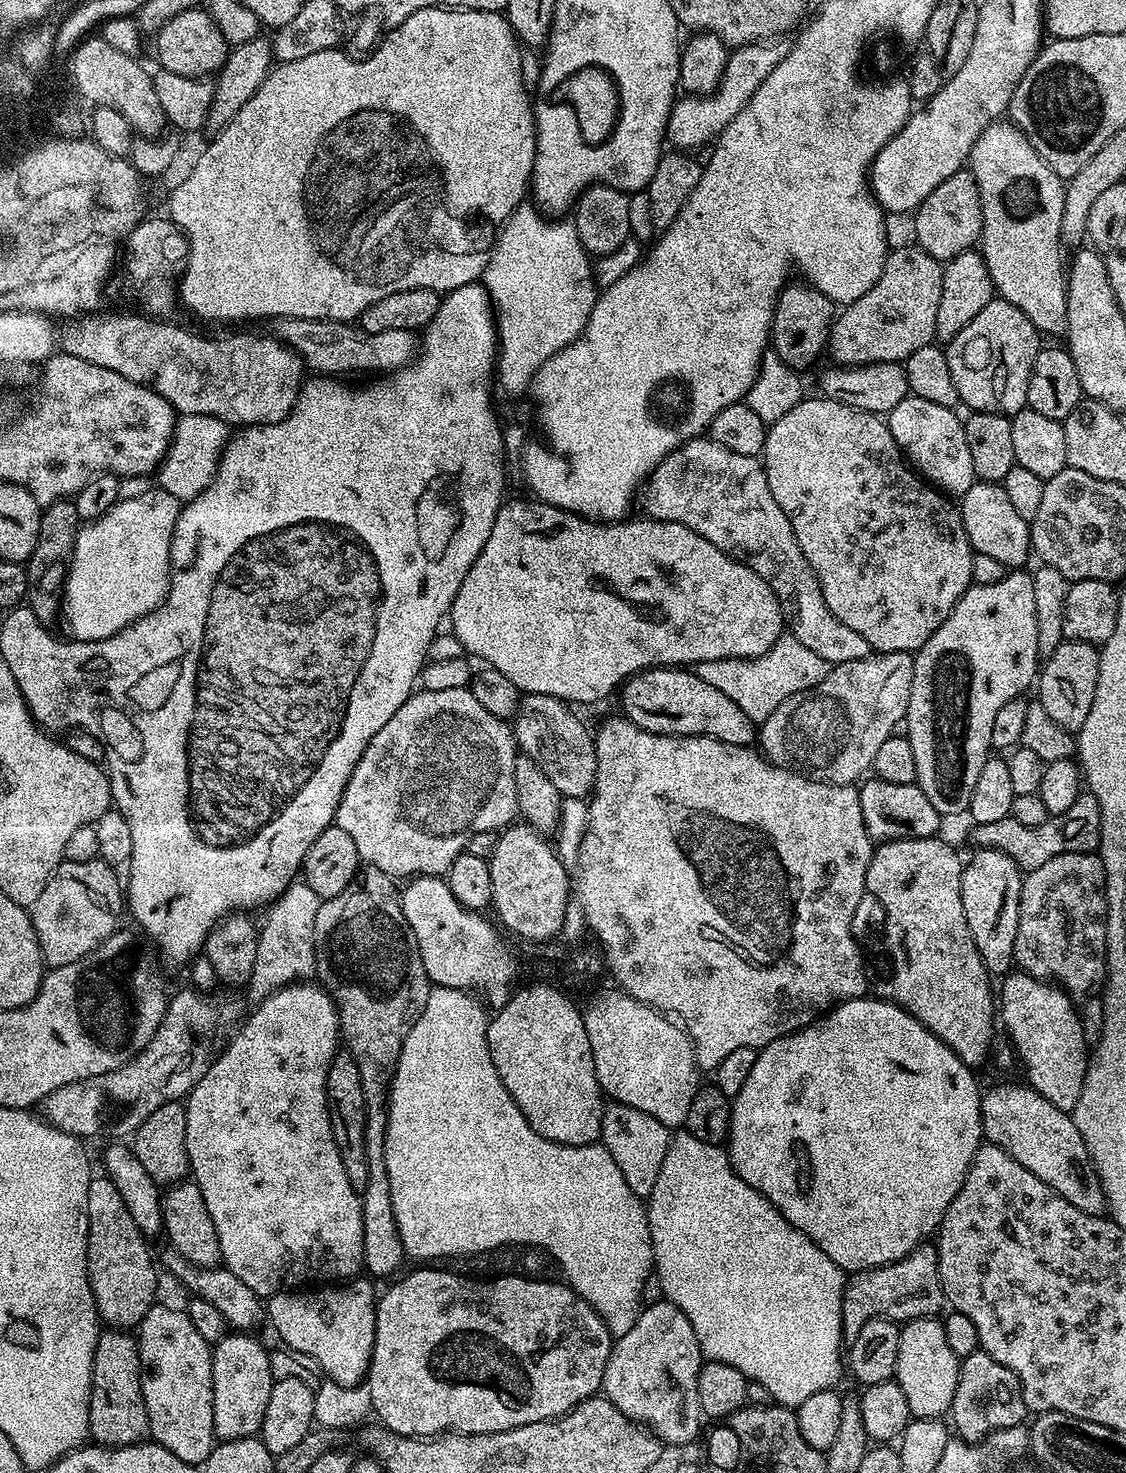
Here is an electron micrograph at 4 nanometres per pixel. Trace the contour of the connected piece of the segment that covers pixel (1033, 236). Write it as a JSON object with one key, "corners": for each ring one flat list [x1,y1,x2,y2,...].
{"corners":[[997,122,982,130,978,142,974,142,974,150,968,156,968,164,974,174,974,182,978,182,978,194,982,198,984,225,980,231,978,248,990,270,995,295,1018,306,1018,310,1030,318,1037,332,1063,333,1068,323,1066,260,1060,257,1065,181,1054,174,1054,170,1050,170,1038,150,1030,146,1022,130,1011,122]]}

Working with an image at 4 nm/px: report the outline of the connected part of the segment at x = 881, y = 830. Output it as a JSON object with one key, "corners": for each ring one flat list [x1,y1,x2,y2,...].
{"corners":[[875,778,868,779,859,785,858,791,862,818,871,840,887,842,906,838,930,838,941,831,939,829,942,823,940,812,934,810,934,806,930,806,930,798,922,794,919,784,899,784]]}

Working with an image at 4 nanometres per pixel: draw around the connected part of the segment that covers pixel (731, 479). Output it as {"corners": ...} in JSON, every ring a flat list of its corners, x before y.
{"corners":[[711,438,690,440,674,449,653,470,643,489,642,500,643,496,644,508,648,511,645,513,651,519,678,522,702,534,723,552,735,553,743,563,754,569,758,578,762,578,762,582,766,582,780,599,791,635,795,636,798,642,802,642,806,650,814,650,814,654,818,654,818,658,822,658,830,666,865,660,870,655,866,638,862,638,862,634,850,630,846,622,838,622,838,618,830,614,830,606,826,606,826,598,822,598,822,586,810,562,806,562,802,546,798,546,798,538,794,534,794,526,790,526,790,518,786,518,786,514,782,514,782,506,774,502,774,494,770,494,764,465,757,457,734,454,734,450,726,450,726,446,714,443]]}

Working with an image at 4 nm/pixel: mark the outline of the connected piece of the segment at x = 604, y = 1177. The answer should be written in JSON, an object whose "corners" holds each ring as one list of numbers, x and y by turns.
{"corners":[[432,986,428,989,428,997,426,998,426,1006,422,1010,422,1014,414,1022,414,1026,410,1030,410,1034,406,1034,404,1045,400,1051,400,1057,396,1063,396,1068,392,1071,392,1083,388,1085,388,1121,386,1122,386,1146,384,1153,386,1154,386,1162,382,1165,382,1170,386,1174,386,1178,390,1178,390,1202,394,1206,394,1222,398,1226,398,1234,402,1238,402,1246,405,1253,409,1257,417,1256,420,1262,436,1262,439,1256,464,1256,467,1252,488,1252,499,1250,505,1244,533,1244,539,1248,546,1249,552,1255,553,1261,564,1271,563,1279,569,1288,573,1288,580,1297,583,1298,588,1305,602,1318,602,1322,606,1322,606,1326,610,1330,613,1338,626,1334,626,1330,630,1330,630,1326,634,1326,634,1322,640,1317,642,1311,642,1303,640,1299,644,1296,644,1283,647,1282,648,1276,653,1275,654,1261,652,1259,652,1235,650,1234,650,1226,648,1225,648,1210,645,1201,638,1194,634,1194,630,1190,629,1183,622,1178,622,1171,614,1162,614,1158,610,1156,610,1150,604,1148,600,1142,587,1144,586,1146,570,1146,569,1144,559,1144,558,1142,550,1142,550,1138,542,1138,542,1134,538,1134,538,1130,534,1130,534,1126,530,1126,530,1122,526,1122,526,1118,522,1114,522,1110,518,1110,518,1106,514,1102,514,1098,510,1098,510,1090,506,1090,506,1086,502,1082,502,1078,498,1074,498,1070,494,1066,494,1062,490,1058,490,1050,488,1049,488,1021,489,1013,486,1011,485,1005,481,1003,475,995,469,994,463,988,444,988]]}

